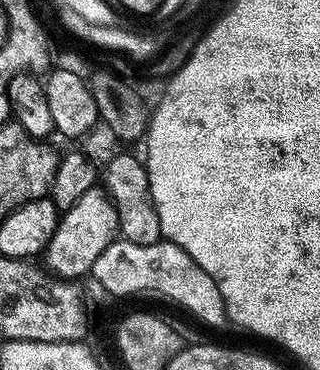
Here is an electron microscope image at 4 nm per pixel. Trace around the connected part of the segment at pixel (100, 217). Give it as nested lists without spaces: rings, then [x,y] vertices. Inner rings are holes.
[[[95,186],[87,189],[87,193],[83,193],[83,197],[75,201],[72,209],[58,218],[57,228],[43,252],[43,259],[49,262],[48,270],[54,276],[77,281],[80,280],[80,275],[88,276],[92,272],[99,253],[103,253],[107,245],[114,243],[118,235],[115,205],[109,200],[105,190]]]

